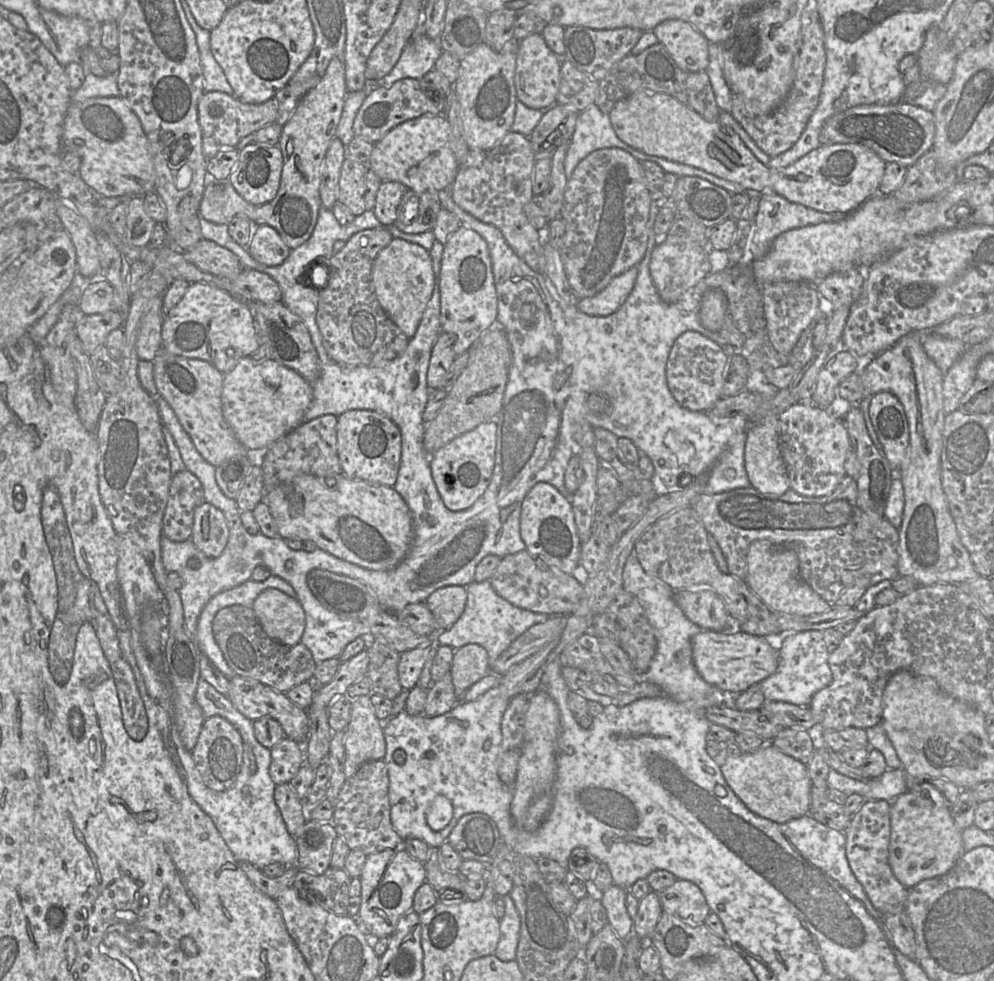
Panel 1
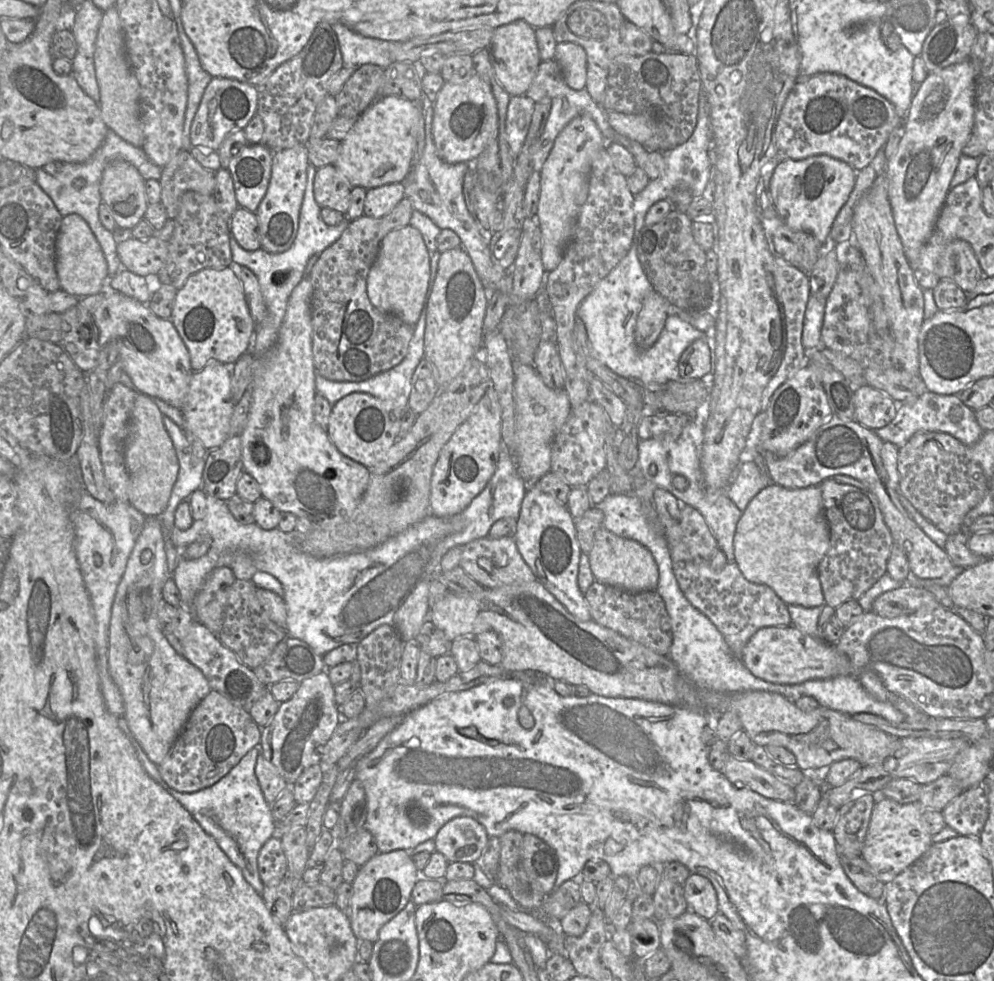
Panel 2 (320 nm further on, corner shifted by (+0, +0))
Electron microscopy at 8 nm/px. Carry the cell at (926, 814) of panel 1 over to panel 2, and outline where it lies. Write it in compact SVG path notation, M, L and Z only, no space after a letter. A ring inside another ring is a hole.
M876 797L861 857L875 877L882 883L897 875L919 859L933 843L922 818L923 808L918 803L899 803L890 798Z

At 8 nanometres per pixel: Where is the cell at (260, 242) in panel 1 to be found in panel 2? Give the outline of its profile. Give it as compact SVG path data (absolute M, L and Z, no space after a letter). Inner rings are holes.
M239 206L230 218L230 232L243 249L255 251L261 248L255 212Z

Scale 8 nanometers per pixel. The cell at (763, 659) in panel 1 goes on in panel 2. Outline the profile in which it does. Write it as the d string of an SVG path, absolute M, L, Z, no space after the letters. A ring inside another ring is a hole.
M792 624L757 630L745 645L741 661L755 677L777 684L799 684L807 680L853 675L849 658L836 645L820 636L804 634Z

